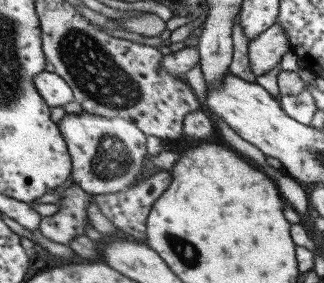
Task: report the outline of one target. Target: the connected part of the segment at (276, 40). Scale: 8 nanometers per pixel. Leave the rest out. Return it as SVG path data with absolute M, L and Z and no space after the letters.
M273 24L247 45L250 69L255 76L267 73L289 50L288 37L279 24Z

